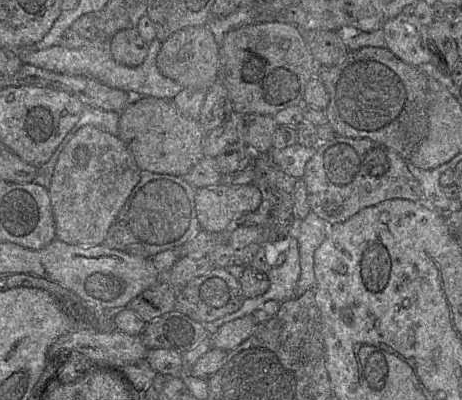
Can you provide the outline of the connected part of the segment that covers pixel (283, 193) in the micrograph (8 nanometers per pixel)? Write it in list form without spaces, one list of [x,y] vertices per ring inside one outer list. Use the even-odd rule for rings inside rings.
[[[271,152],[255,155],[253,184],[258,187],[262,195],[260,206],[253,212],[246,213],[236,220],[235,225],[258,227],[265,231],[267,242],[276,242],[290,237],[295,223],[295,194],[296,178],[287,175],[273,161]]]

